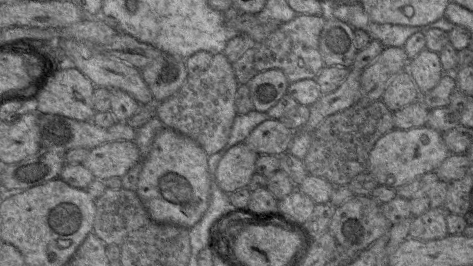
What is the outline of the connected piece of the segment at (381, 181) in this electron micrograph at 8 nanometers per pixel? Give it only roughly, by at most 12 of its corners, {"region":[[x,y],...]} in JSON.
{"region":[[422,126],[380,137],[368,172],[398,188],[451,155],[442,133]]}

